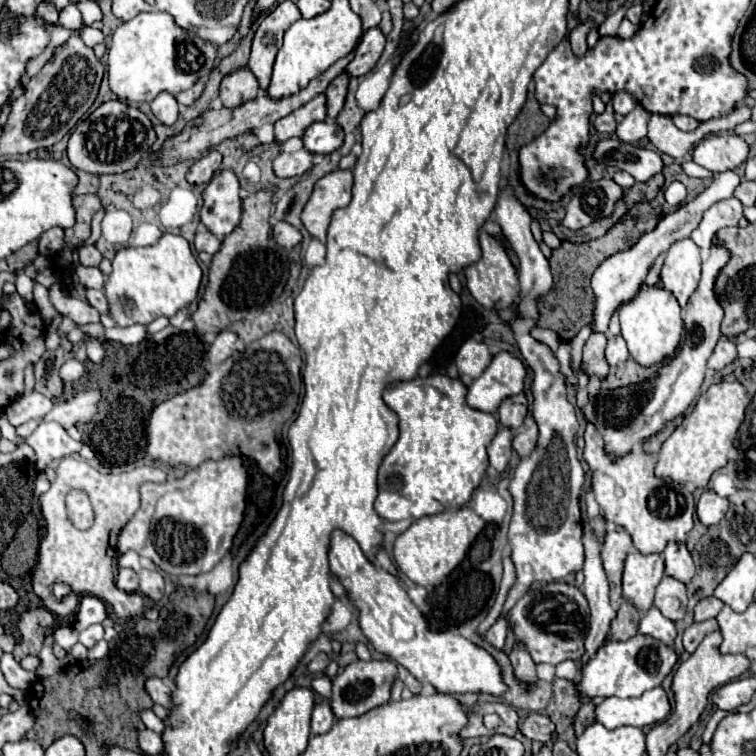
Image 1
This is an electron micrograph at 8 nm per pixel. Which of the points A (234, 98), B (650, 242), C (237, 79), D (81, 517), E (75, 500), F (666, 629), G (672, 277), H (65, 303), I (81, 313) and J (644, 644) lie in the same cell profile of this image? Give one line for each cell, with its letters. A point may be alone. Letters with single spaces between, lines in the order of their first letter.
A C
B
D E
F
G
H I
J

